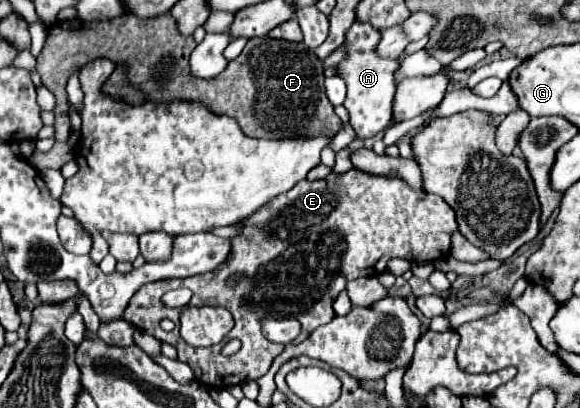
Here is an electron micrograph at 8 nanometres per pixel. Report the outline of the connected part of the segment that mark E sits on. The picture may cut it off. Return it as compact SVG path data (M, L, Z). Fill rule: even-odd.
M357 168L345 174L331 172L323 180L301 180L295 188L275 196L265 208L245 218L241 226L241 234L233 236L235 242L231 244L227 260L217 270L191 278L145 284L131 298L121 316L135 328L175 346L179 360L193 368L195 380L215 388L257 380L271 368L275 356L283 352L283 344L273 344L263 336L263 318L297 318L301 322L301 334L293 344L299 344L315 328L327 324L335 316L333 302L349 280L385 272L391 258L435 262L449 254L451 234L457 232L455 212L441 196L417 192L397 176L369 176ZM235 274L243 274L245 280L229 286L227 278ZM177 286L187 286L193 292L189 306L235 308L235 328L229 332L227 342L235 336L241 342L239 352L223 356L223 342L209 348L195 348L179 336L181 310L165 308L161 302L161 296ZM163 318L173 320L177 328L173 332L163 332L159 328Z

